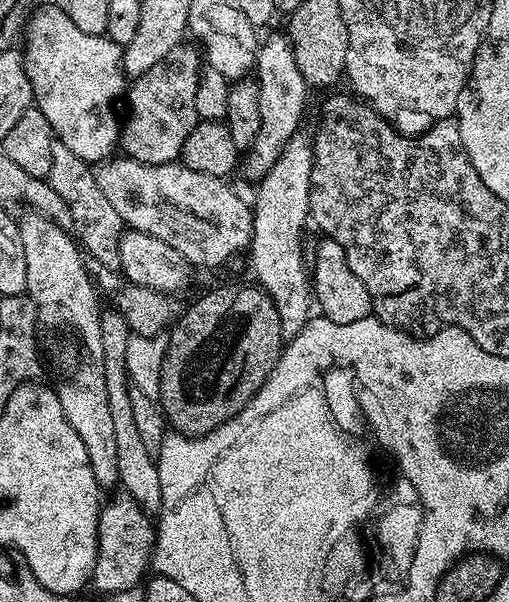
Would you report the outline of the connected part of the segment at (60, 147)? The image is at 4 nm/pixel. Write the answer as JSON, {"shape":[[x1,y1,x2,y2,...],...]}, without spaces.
{"shape":[[56,142,52,145,50,174,46,179,58,194,58,198,66,202,72,215,75,239,82,245,83,251,93,261,109,266,115,265,120,258,120,237,124,235,126,225,113,206,110,206,109,199,98,188,93,169,85,160,78,158,74,150,66,150,64,144]]}

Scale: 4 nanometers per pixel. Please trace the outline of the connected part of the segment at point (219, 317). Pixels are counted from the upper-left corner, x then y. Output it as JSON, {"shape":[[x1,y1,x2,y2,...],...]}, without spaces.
{"shape":[[232,284,229,288,216,288,198,297,189,308,187,305,181,311,167,333,158,403,165,420,184,436,205,436,207,432,234,418,248,405,250,398,254,398,262,382,266,382,280,360,282,337,278,310,263,288,251,287,239,288]]}

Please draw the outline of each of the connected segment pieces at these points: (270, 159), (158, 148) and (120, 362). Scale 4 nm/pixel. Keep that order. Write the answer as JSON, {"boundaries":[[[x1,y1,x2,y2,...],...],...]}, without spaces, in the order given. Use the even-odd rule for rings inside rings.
{"boundaries":[[[287,35,263,37,256,49,254,69,255,79,260,86,260,125,252,147,247,149,242,160,242,170,248,176,263,178,278,162,286,142,301,127,300,119,304,116,304,99,310,93,309,85,302,78,302,70,298,70,298,62,294,62,294,50]],[[182,42,178,46,174,46,174,50,170,50,170,54,166,54,166,58,162,62,158,62,158,66,150,66,150,70,146,70,146,74,137,76,131,81,126,92,128,117,126,115,123,117,120,129,119,147,125,157,144,164,170,163,181,159,186,138,190,134,190,130,194,130,194,126,198,123,194,106,194,90,198,88,201,67,201,49,195,43]],[[110,308,101,313,103,365,106,375,106,396,109,399,110,418,113,419,114,435,117,437,117,459,119,485,128,492,142,506,148,515,157,515,161,508,161,483,153,453,146,450,146,446,139,437,135,427,134,414,131,413,130,381,126,364,126,349,132,335,131,328,120,312]]]}

